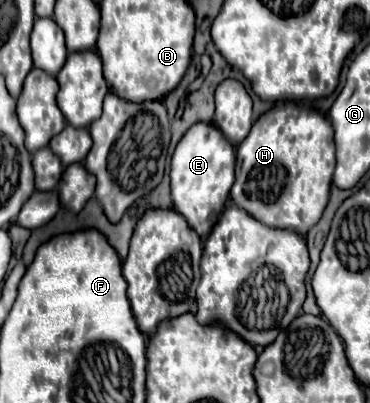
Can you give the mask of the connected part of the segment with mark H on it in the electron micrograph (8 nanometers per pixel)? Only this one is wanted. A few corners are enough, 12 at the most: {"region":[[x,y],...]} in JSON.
{"region":[[287,103],[237,147],[231,199],[299,235],[329,201],[329,117]]}

